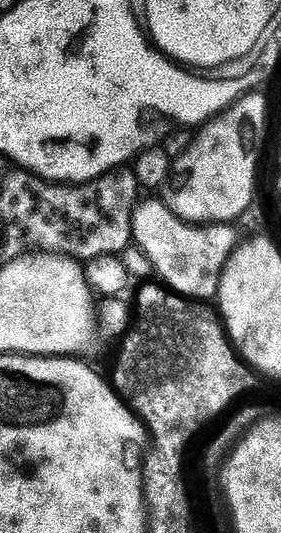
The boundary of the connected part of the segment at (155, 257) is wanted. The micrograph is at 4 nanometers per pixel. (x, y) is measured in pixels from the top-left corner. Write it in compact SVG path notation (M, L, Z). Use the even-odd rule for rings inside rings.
M143 200L135 207L131 233L134 245L136 247L139 245L143 249L144 256L155 265L156 272L164 278L160 279L174 293L196 300L211 300L218 295L219 280L223 277L223 269L227 267L227 262L237 245L235 228L231 224L192 224L190 222L183 222L167 207L166 201L146 202L146 200Z

